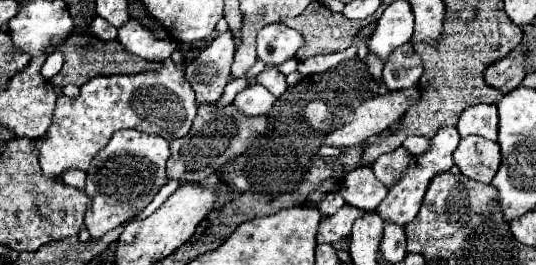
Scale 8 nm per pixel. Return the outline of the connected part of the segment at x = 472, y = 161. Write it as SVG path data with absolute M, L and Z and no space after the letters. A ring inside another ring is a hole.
M471 135L461 139L453 159L465 177L481 183L491 183L501 163L501 151L495 141Z

